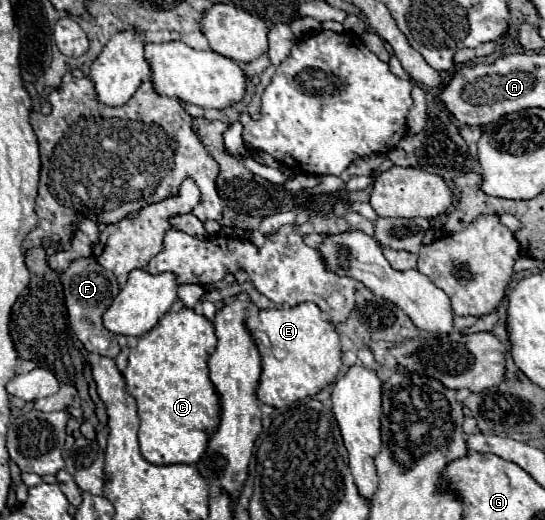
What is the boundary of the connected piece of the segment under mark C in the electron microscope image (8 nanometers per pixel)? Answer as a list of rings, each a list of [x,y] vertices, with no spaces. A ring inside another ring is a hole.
[[[182,307],[180,311],[168,311],[154,329],[144,333],[138,339],[136,347],[130,349],[128,367],[126,367],[126,387],[130,395],[138,403],[140,415],[140,431],[138,441],[146,461],[158,465],[172,465],[172,463],[198,463],[204,455],[210,437],[216,433],[220,425],[220,397],[210,381],[208,373],[208,357],[216,349],[216,335],[214,325],[204,315],[196,313],[194,309]]]

